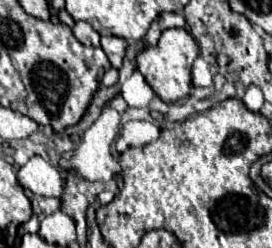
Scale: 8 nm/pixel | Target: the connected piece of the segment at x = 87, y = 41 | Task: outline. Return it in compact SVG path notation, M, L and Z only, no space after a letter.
M77 21L73 27L73 35L83 43L83 45L99 45L99 33L87 23L87 21Z

